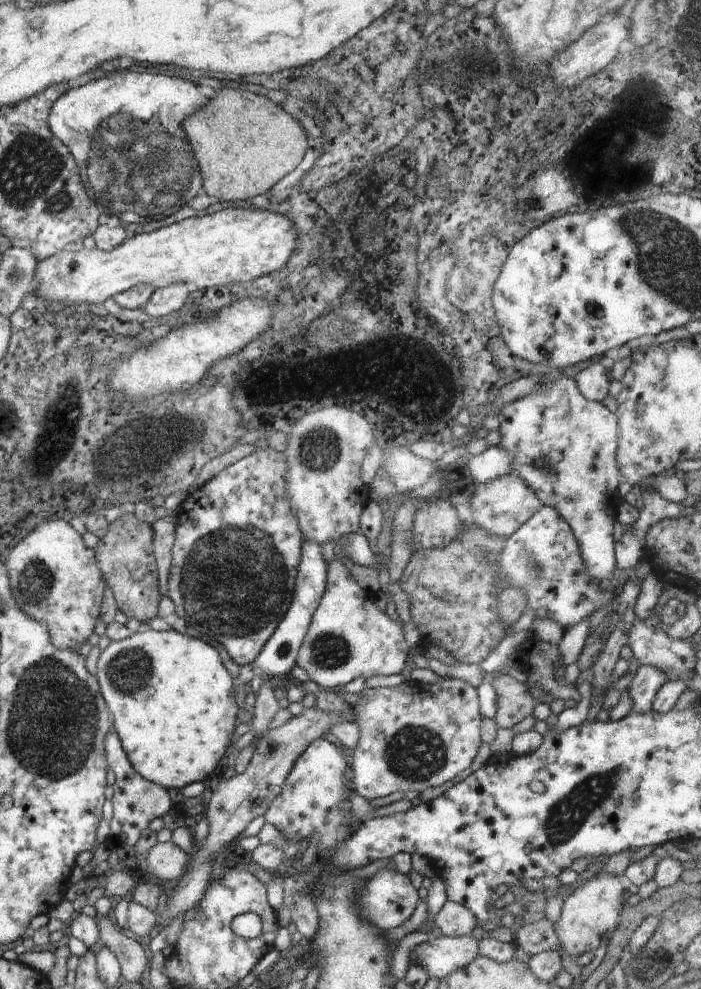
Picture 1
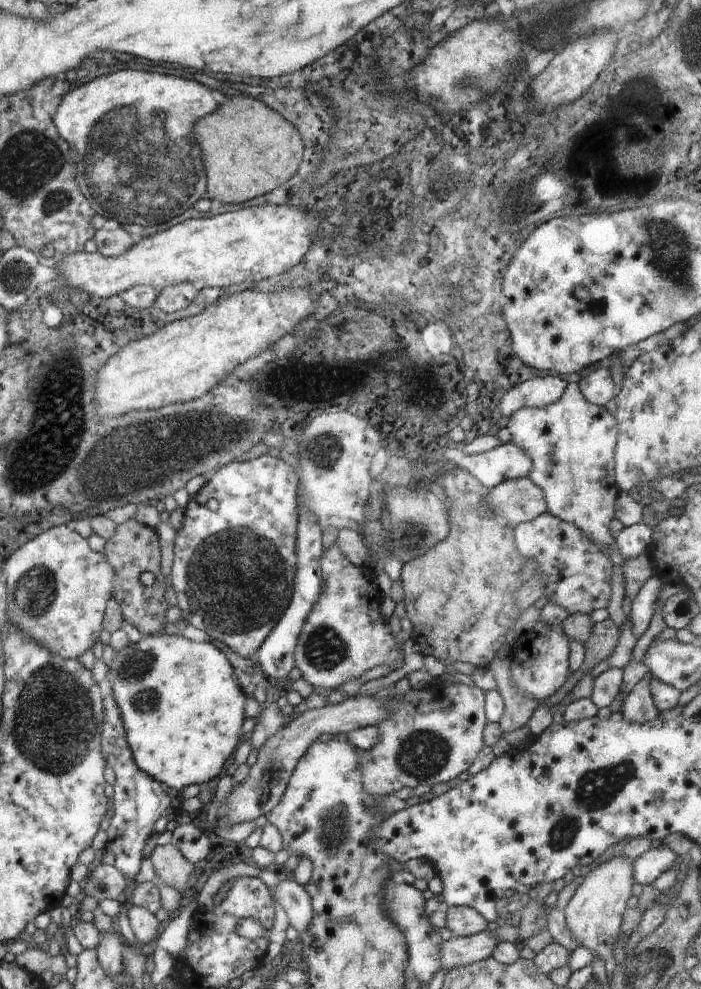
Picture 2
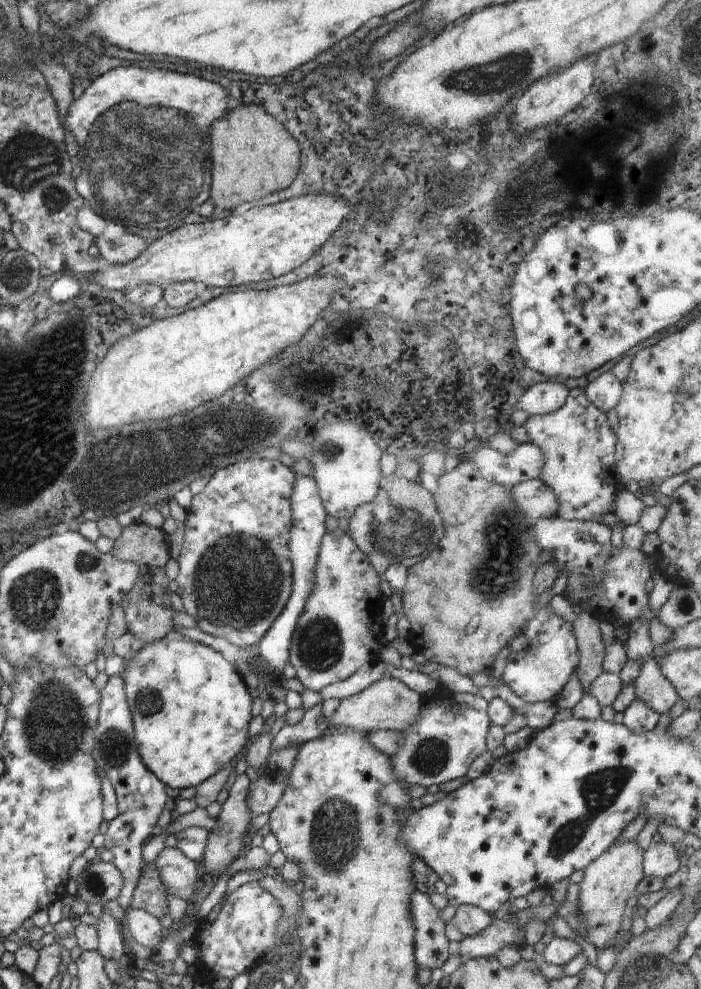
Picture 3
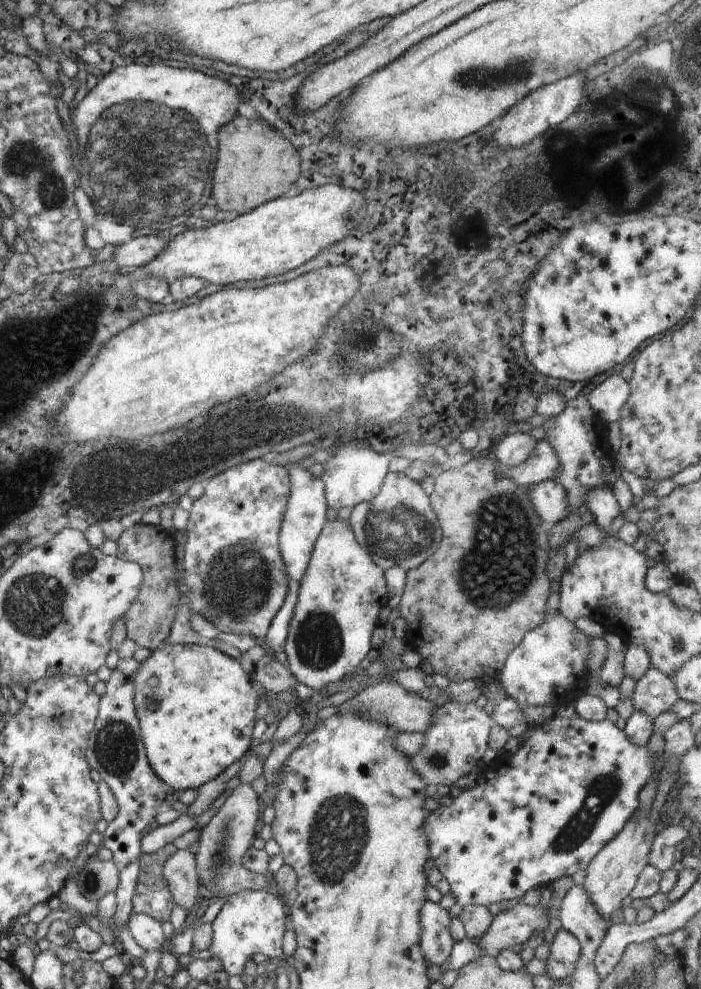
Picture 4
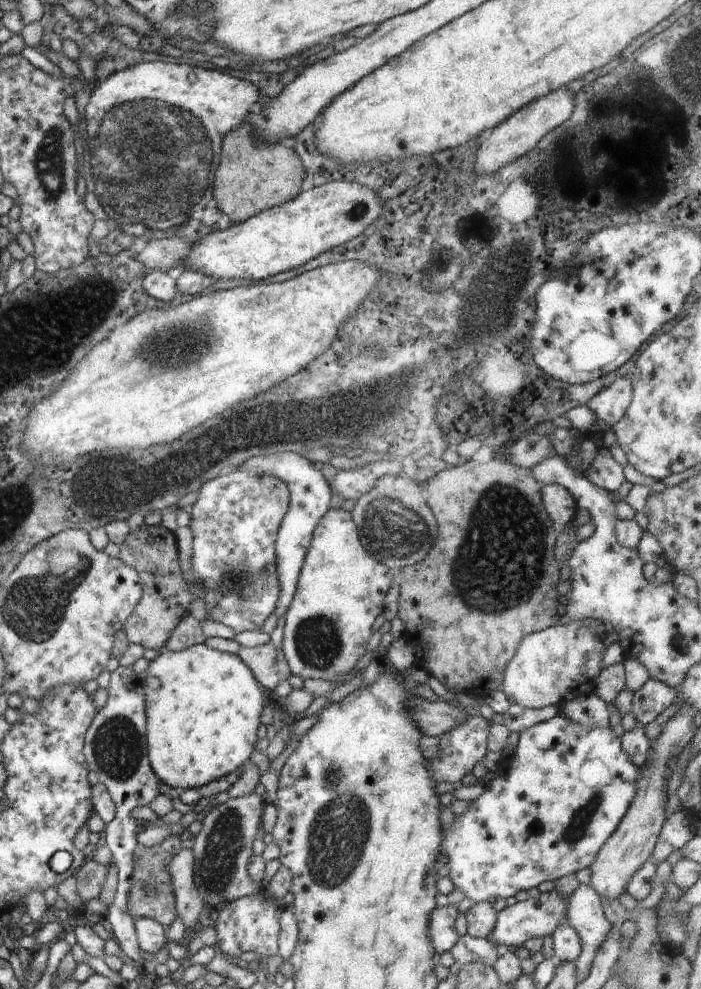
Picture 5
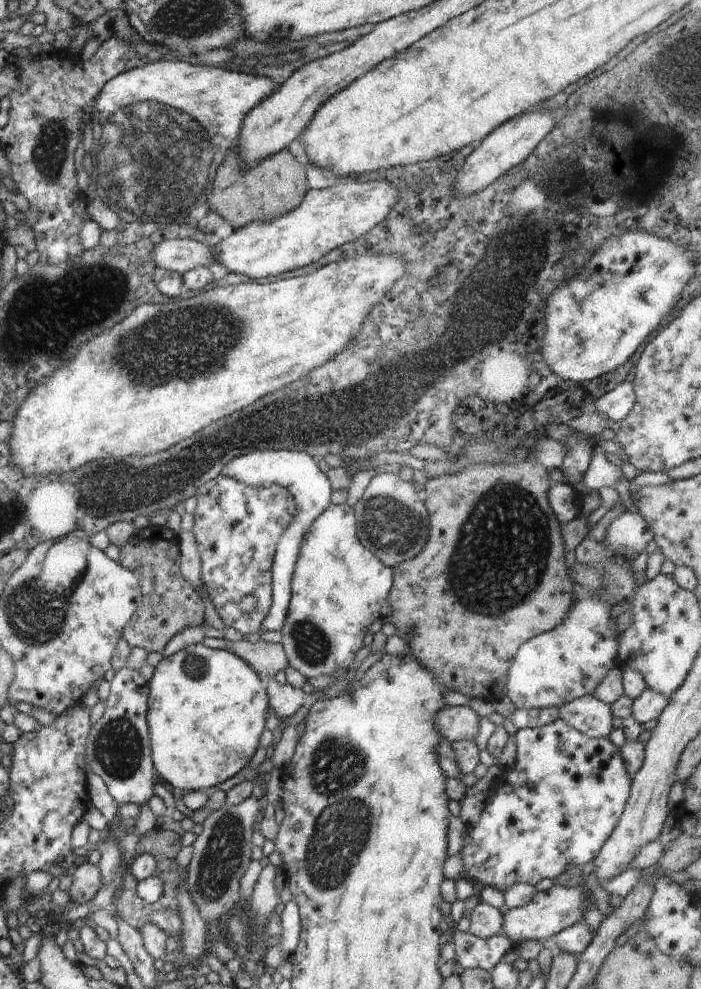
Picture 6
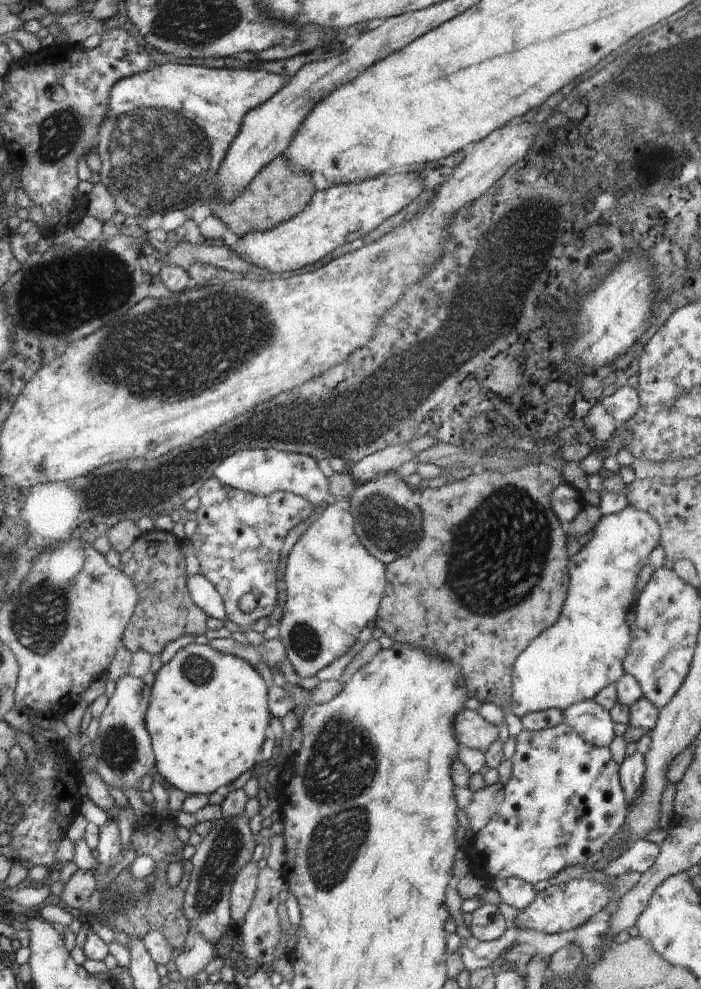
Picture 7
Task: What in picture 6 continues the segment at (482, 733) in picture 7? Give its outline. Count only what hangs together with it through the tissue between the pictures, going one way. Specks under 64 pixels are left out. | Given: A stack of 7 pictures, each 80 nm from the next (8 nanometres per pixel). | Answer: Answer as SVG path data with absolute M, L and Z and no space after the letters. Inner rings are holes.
M468 705L444 706L436 712L436 730L448 743L475 740L480 725L480 717Z

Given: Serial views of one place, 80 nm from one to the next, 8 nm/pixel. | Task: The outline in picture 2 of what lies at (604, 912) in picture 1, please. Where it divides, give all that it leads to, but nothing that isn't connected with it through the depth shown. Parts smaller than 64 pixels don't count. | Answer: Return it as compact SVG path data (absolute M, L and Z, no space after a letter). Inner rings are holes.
M616 856L600 866L590 868L582 885L565 906L564 920L572 936L578 940L580 948L596 952L600 956L608 956L614 942L618 940L622 918L628 907L628 899L637 893L638 888L632 878L633 860Z

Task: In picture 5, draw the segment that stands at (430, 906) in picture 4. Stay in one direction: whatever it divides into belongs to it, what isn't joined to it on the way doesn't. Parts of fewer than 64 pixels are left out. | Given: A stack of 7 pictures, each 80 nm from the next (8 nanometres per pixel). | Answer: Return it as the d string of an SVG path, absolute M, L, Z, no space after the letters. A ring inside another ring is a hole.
M456 905L434 908L428 922L428 938L437 958L445 952L451 952L459 940L455 930L455 920L459 912Z

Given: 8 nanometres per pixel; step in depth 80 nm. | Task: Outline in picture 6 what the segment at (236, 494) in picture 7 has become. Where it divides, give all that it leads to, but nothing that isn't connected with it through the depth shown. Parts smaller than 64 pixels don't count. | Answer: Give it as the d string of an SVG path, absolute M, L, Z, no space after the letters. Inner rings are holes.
M224 475L206 482L195 496L198 505L193 514L192 533L198 545L202 562L201 579L206 592L225 626L234 628L243 635L257 633L260 628L262 629L262 622L268 616L273 602L272 568L275 562L276 544L296 516L296 502L292 494L278 484L267 485L262 481L259 488L252 488ZM250 595L256 597L256 608L244 614L240 602Z

